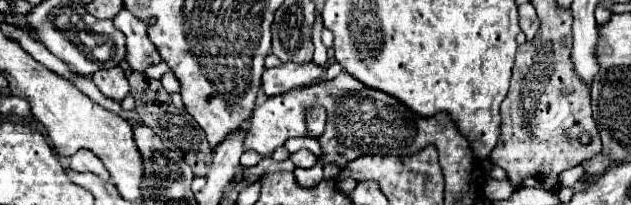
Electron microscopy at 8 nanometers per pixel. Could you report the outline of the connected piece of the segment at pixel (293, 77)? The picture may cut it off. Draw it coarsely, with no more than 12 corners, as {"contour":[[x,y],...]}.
{"contour":[[287,62],[263,72],[261,90],[277,96],[325,80],[325,66]]}

